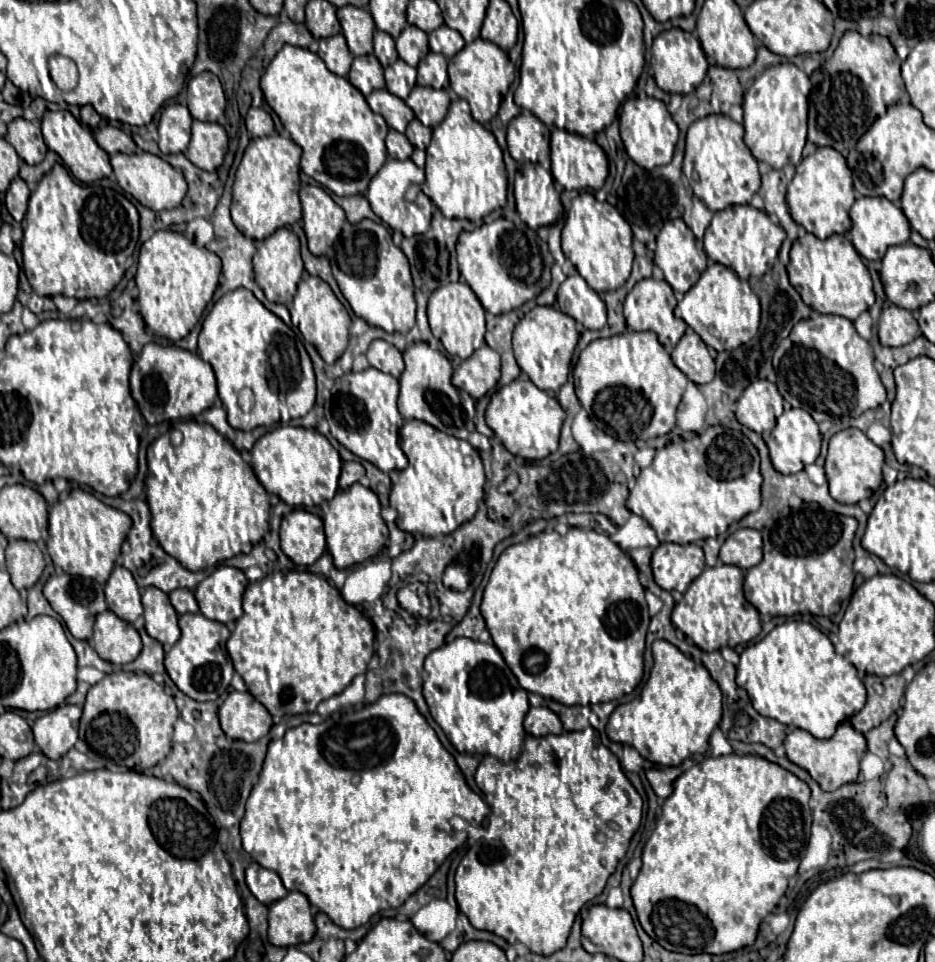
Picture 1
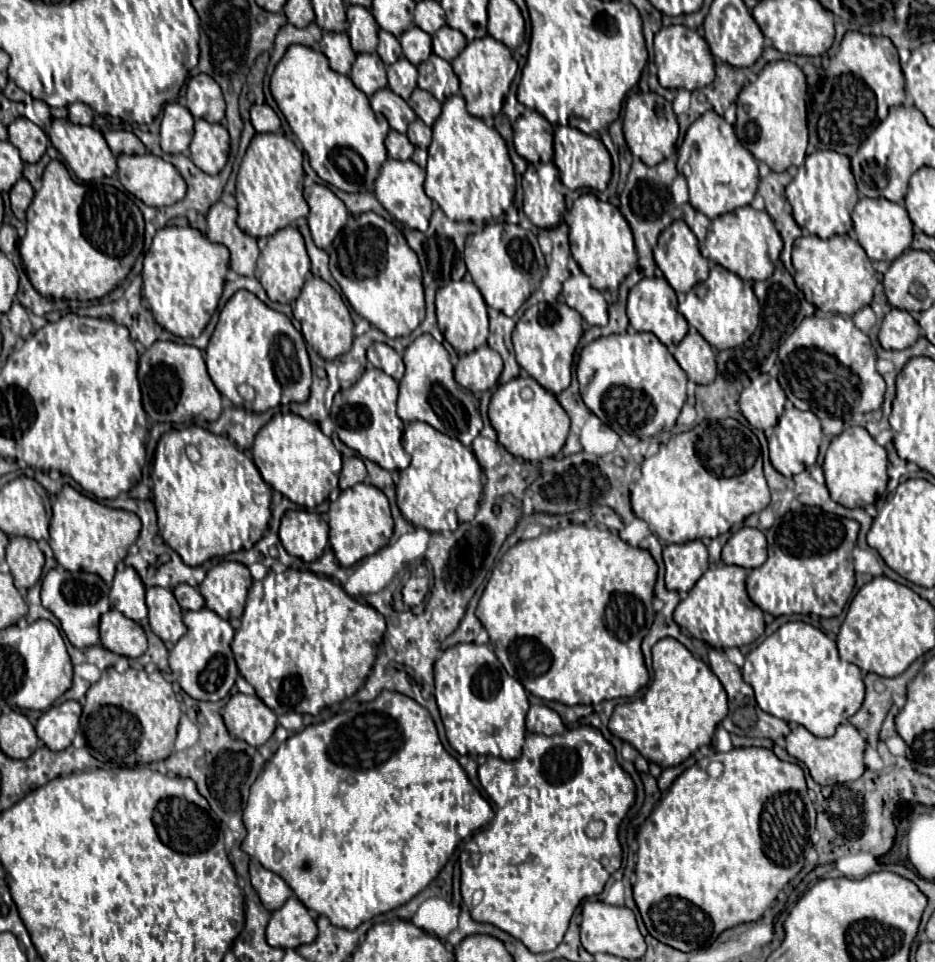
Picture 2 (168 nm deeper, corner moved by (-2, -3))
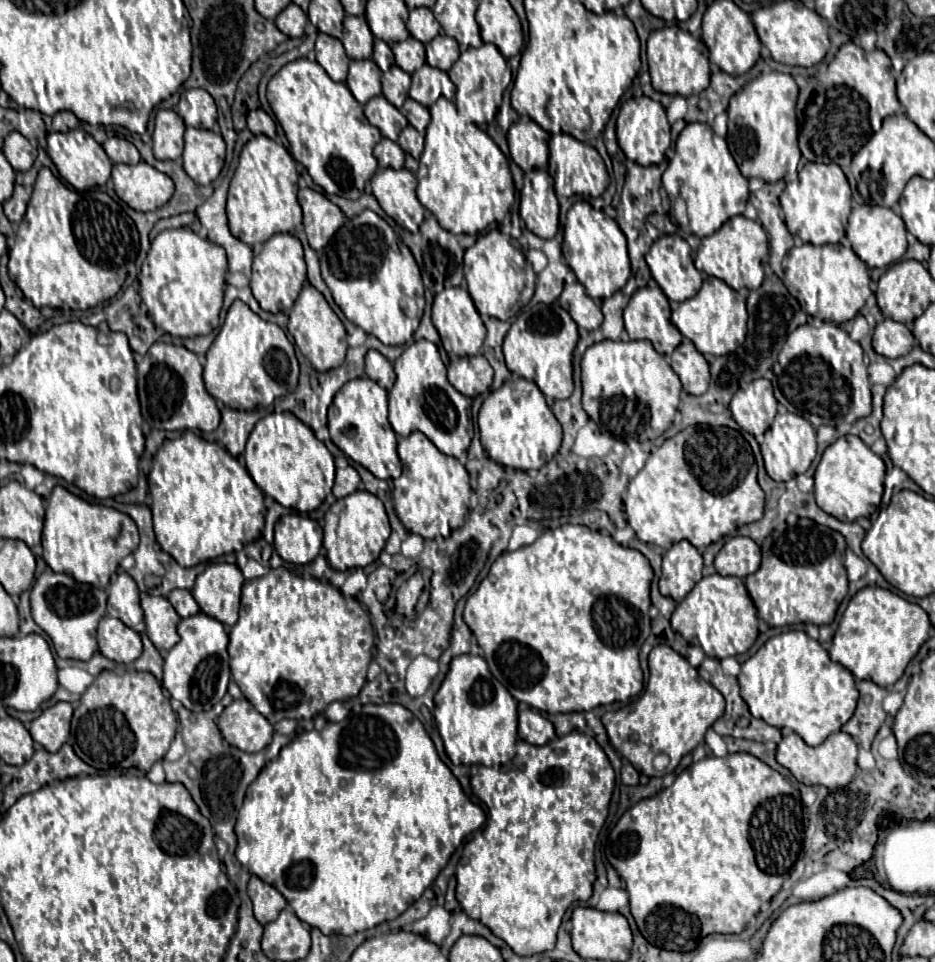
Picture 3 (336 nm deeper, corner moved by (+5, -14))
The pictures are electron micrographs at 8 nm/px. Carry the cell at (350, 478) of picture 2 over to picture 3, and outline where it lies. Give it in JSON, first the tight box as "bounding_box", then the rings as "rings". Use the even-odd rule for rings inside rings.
{"bounding_box":[333,466,361,498],"rings":[[[353,466],[339,468],[335,474],[335,486],[333,486],[335,498],[343,498],[343,496],[355,492],[357,488],[361,488],[361,478],[359,478],[357,470]]]}

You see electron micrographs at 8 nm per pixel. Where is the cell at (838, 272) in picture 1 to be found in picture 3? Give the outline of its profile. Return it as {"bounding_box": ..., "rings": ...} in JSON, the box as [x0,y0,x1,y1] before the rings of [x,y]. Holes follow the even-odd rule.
{"bounding_box":[783,244,871,324],"rings":[[[803,244],[799,248],[791,248],[783,260],[783,272],[783,282],[789,294],[799,300],[801,308],[811,316],[833,324],[851,320],[871,296],[869,270],[851,246]]]}

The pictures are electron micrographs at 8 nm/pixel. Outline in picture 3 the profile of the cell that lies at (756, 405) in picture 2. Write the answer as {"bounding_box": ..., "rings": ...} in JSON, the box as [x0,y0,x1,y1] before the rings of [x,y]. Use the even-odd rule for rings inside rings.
{"bounding_box":[731,379,778,436],"rings":[[[755,379],[745,389],[735,392],[731,412],[735,422],[753,436],[763,436],[777,414],[778,402],[771,381]]]}

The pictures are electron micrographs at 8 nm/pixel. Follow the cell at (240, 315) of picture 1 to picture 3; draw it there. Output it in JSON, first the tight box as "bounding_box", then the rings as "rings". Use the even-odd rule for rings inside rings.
{"bounding_box":[205,300,299,410],"rings":[[[235,300],[229,308],[221,332],[213,340],[205,362],[205,388],[221,400],[225,406],[237,410],[255,410],[259,406],[271,406],[275,399],[297,388],[299,364],[295,348],[287,340],[285,332],[273,324],[261,320],[245,302]]]}

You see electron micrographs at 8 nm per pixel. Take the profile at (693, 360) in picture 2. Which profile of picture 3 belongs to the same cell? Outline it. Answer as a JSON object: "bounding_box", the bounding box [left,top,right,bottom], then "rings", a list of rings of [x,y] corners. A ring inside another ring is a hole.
{"bounding_box":[671,338,709,394],"rings":[[[683,338],[683,342],[671,354],[671,368],[681,378],[687,394],[705,394],[709,386],[709,364],[703,354],[699,354],[699,350],[687,342],[687,338]]]}

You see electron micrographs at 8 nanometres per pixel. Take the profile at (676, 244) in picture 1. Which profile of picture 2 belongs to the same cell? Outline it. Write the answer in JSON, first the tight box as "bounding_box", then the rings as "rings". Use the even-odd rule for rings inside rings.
{"bounding_box":[654,219,709,293],"rings":[[[682,219],[674,221],[666,231],[662,231],[662,235],[658,237],[658,245],[654,247],[654,259],[676,293],[688,293],[696,283],[704,281],[709,276],[709,260],[700,255],[696,235]]]}

